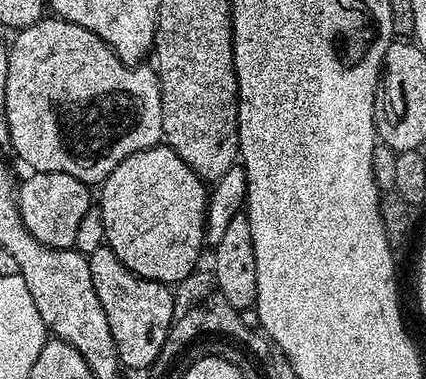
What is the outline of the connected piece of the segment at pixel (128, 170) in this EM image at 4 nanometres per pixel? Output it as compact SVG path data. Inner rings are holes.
M157 145L134 153L130 157L126 157L114 169L114 173L110 173L110 177L106 177L104 182L99 184L100 199L98 195L98 206L102 213L102 225L106 225L106 233L104 234L106 246L112 250L116 256L122 261L122 265L126 265L126 269L130 269L135 275L141 279L153 279L165 285L175 285L180 282L193 271L197 270L200 259L200 250L205 250L204 241L204 210L208 208L208 192L205 180L201 179L196 171L190 165L186 165L186 161L182 161L182 157L178 157L178 153L174 153L174 149L167 145Z

